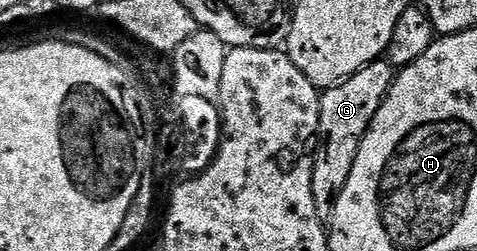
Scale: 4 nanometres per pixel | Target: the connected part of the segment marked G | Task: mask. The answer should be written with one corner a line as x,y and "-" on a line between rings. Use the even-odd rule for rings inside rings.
378,60
367,64
355,76
338,86
321,94
321,135
313,163
311,176
311,192
315,196
317,214
323,220
333,217
333,209
347,188
347,179
351,177
351,168
355,168
355,156
359,152
359,144
369,131
371,120
375,120
375,112
383,104
385,95
393,86
395,68
388,60

